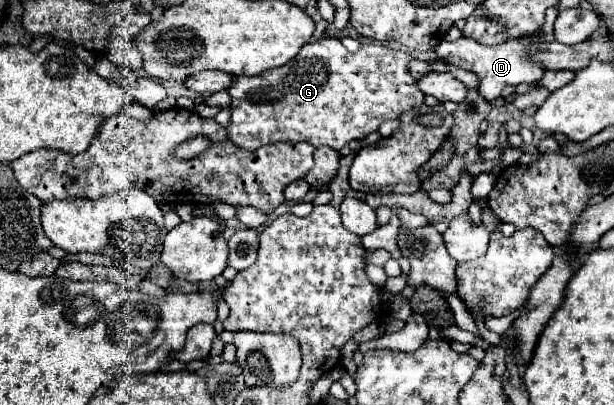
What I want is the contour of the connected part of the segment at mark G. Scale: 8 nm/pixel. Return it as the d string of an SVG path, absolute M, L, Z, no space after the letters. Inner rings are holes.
M337 38L305 44L297 60L259 76L237 76L229 86L231 124L229 140L241 148L257 150L275 142L309 142L341 150L351 140L375 132L381 122L423 104L425 96L409 74L411 54L383 44L363 44L351 54Z

